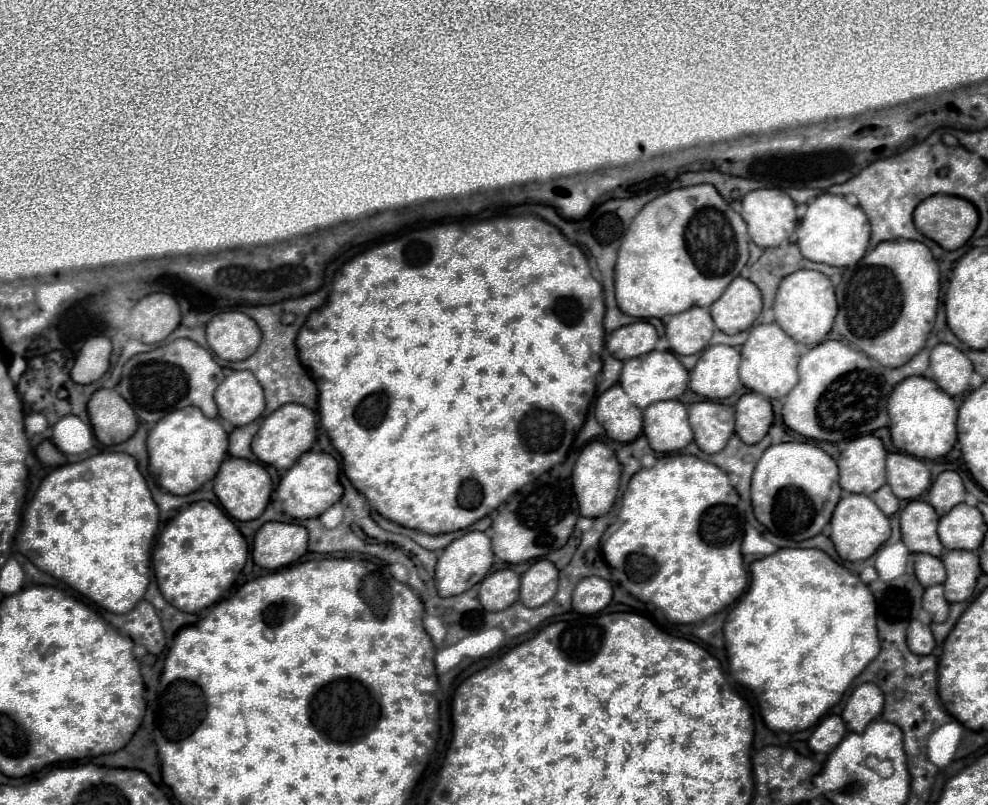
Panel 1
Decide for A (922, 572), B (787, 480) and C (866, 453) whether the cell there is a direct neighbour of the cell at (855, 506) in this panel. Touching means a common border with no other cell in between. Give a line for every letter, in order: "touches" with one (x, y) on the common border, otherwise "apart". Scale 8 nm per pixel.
A: apart
B: touches (837, 504)
C: touches (856, 493)

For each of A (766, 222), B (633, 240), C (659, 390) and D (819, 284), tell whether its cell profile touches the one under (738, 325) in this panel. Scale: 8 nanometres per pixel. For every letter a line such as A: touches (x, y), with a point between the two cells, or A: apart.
A: apart
B: touches (724, 289)
C: apart
D: touches (759, 314)

